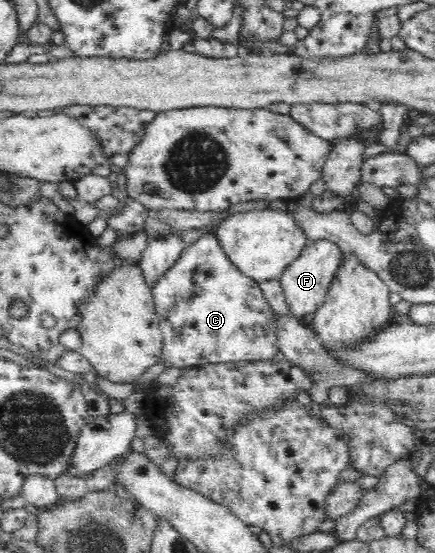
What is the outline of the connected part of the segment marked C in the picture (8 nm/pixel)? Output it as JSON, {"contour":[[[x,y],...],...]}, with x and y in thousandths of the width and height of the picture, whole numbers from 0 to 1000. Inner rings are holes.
{"contour":[[[485,416],[469,418],[451,438],[423,448],[405,477],[349,517],[347,526],[377,611],[366,655],[382,665],[423,669],[515,653],[621,653],[641,633],[630,590],[639,570],[621,559],[595,510],[536,481]]]}

